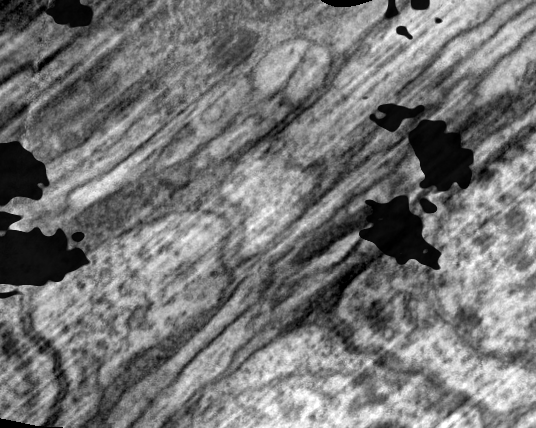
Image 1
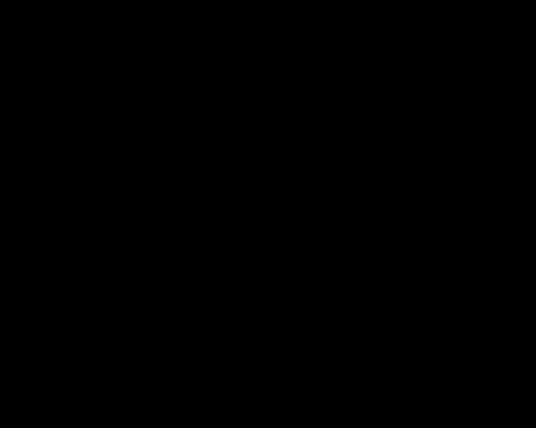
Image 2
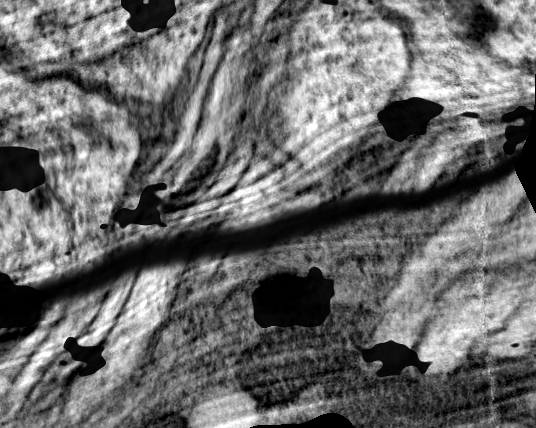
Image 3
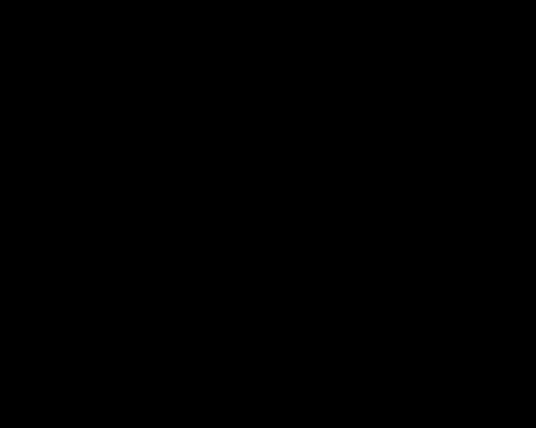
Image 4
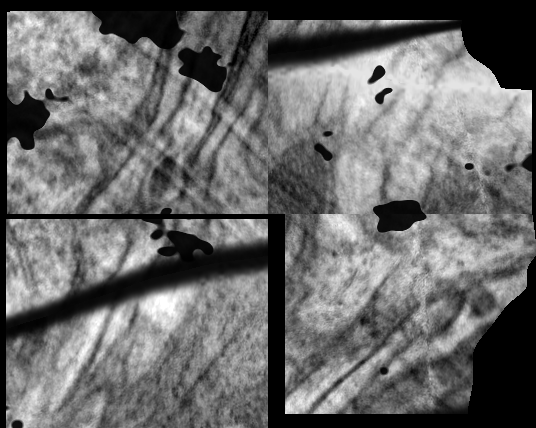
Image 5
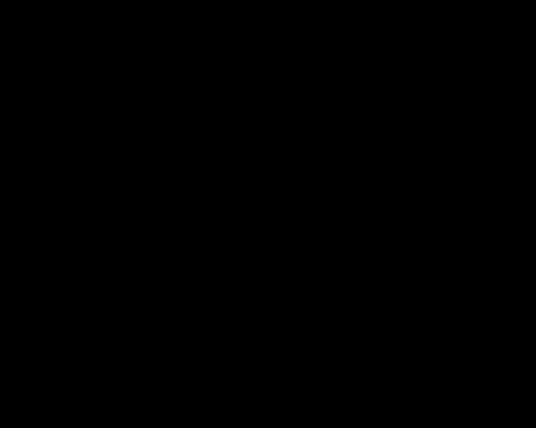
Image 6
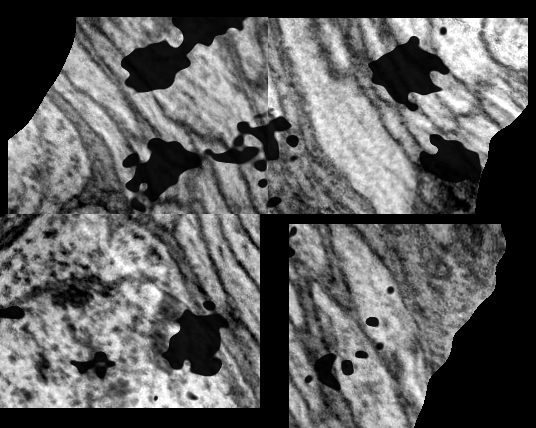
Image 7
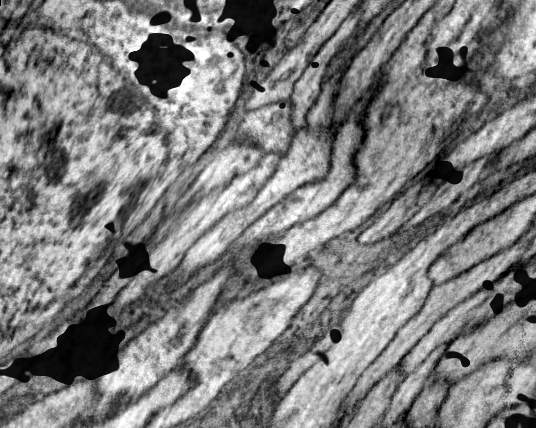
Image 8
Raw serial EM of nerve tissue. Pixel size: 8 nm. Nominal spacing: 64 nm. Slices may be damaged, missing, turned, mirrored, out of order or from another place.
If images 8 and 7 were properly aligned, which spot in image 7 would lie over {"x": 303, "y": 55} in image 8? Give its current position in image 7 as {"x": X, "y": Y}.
{"x": 117, "y": 146}

